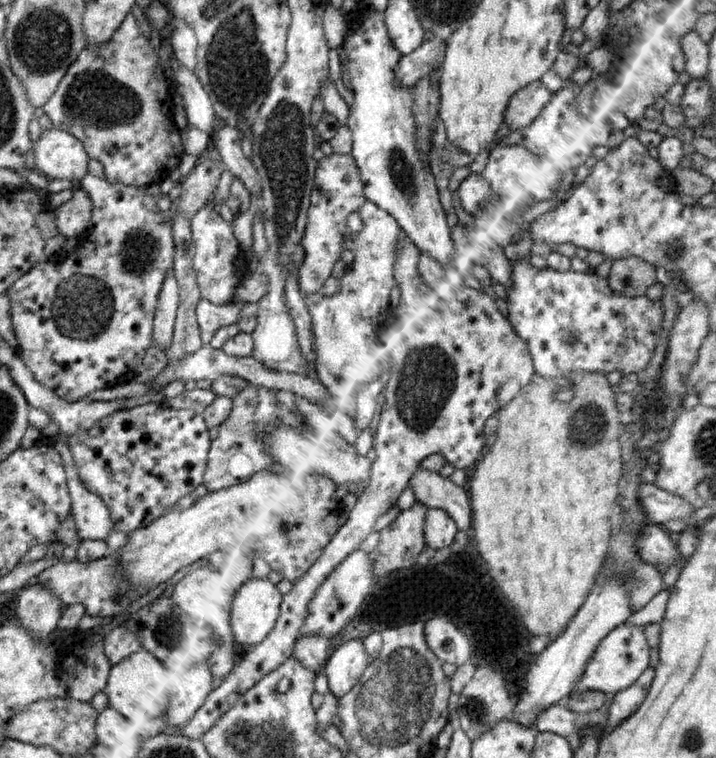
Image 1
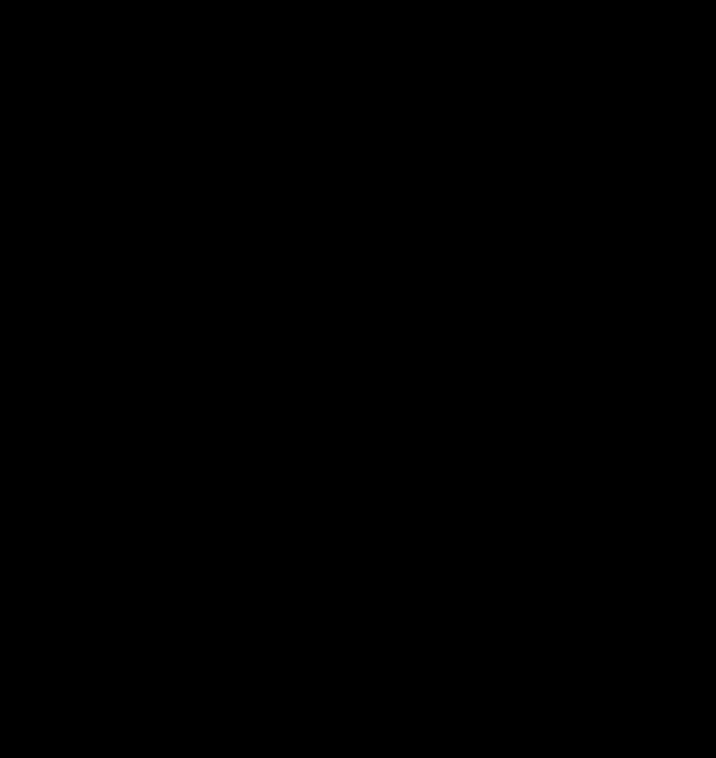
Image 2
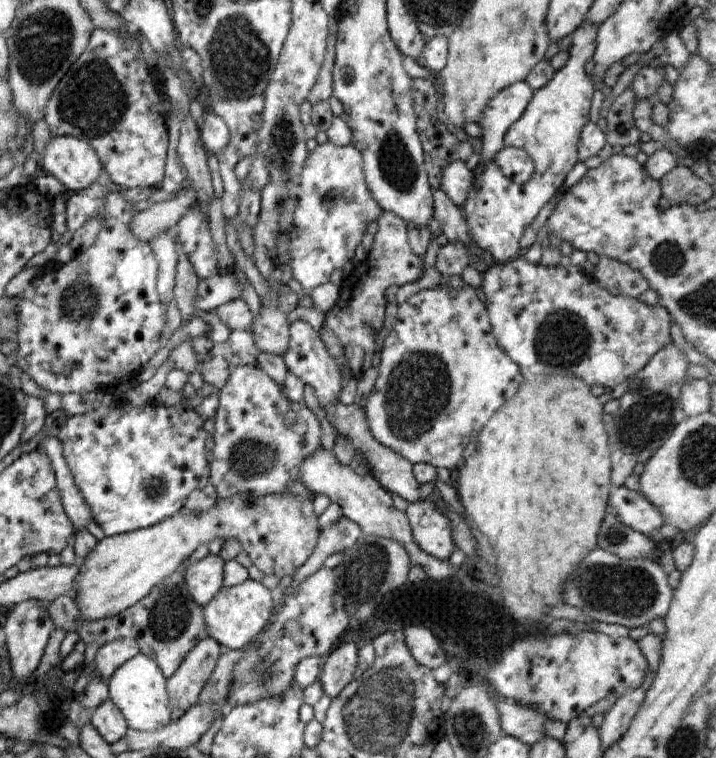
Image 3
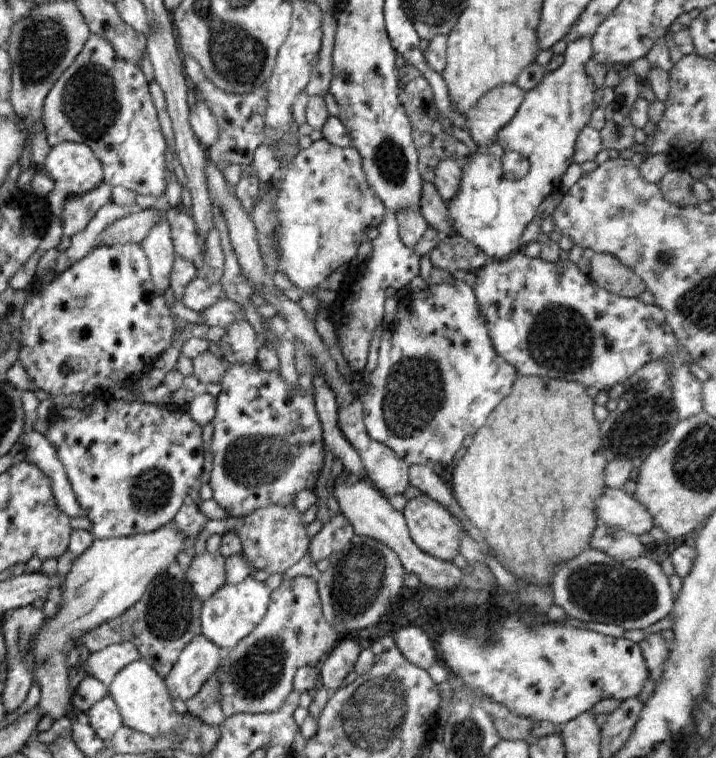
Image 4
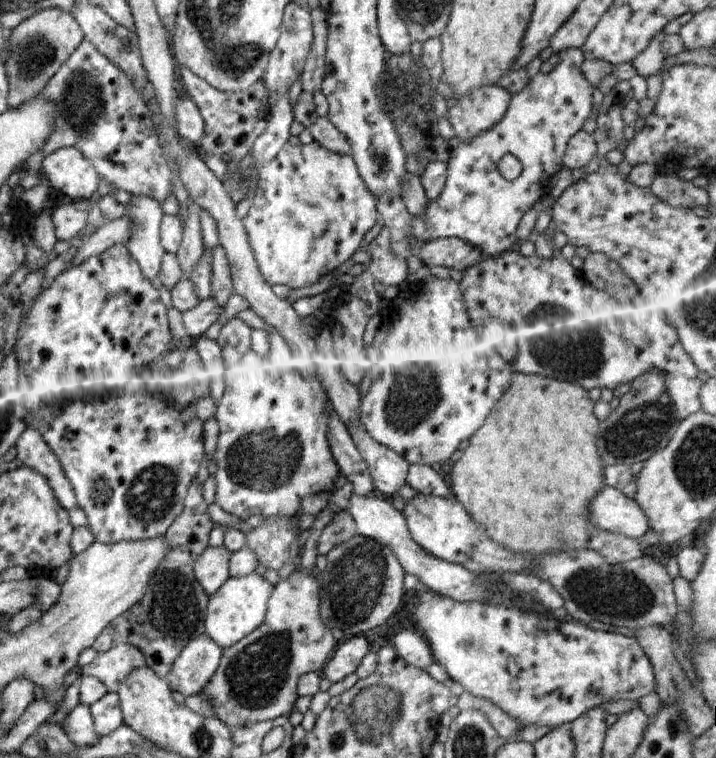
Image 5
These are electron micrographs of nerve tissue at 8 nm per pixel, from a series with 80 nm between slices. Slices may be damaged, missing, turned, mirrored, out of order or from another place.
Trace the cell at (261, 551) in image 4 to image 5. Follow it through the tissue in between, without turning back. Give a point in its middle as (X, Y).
(276, 543)

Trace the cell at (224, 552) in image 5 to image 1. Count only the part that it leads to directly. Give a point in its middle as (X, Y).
(198, 591)

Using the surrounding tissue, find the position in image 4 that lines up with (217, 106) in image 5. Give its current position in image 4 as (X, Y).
(222, 105)

